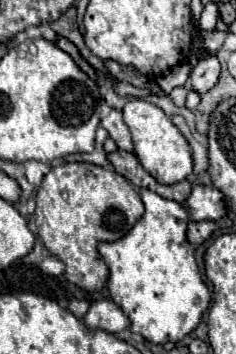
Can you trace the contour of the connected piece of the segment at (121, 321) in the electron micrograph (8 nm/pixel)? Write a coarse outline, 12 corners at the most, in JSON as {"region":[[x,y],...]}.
{"region":[[114,300],[94,302],[84,316],[92,330],[118,334],[130,326]]}

